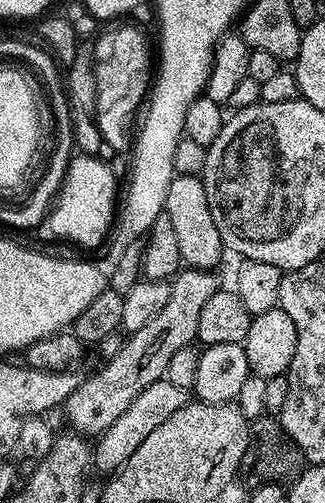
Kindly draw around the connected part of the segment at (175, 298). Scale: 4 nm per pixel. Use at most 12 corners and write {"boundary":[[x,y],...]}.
{"boundary":[[183,267],[164,310],[68,394],[66,420],[98,438],[198,340],[213,271]]}

